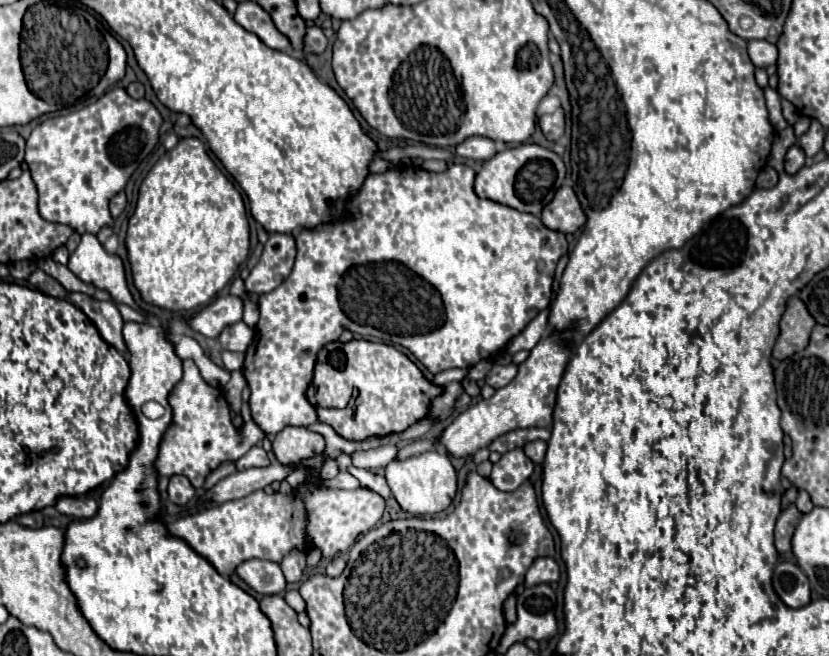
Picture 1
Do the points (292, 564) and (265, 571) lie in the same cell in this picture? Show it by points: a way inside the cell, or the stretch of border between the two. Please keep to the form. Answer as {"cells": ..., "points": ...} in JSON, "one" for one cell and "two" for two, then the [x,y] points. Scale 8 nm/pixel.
{"cells":"two","points":[[279,563],[280,568],[282,569],[282,572],[284,573],[284,576],[286,577],[287,583],[289,585]]}

